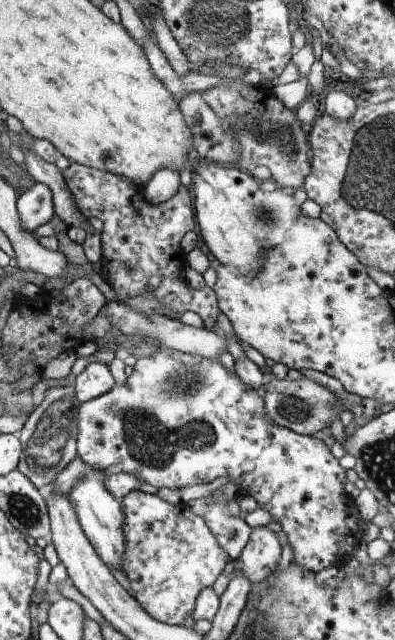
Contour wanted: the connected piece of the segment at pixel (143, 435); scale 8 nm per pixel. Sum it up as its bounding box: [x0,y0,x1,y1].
[75,347,368,574]

